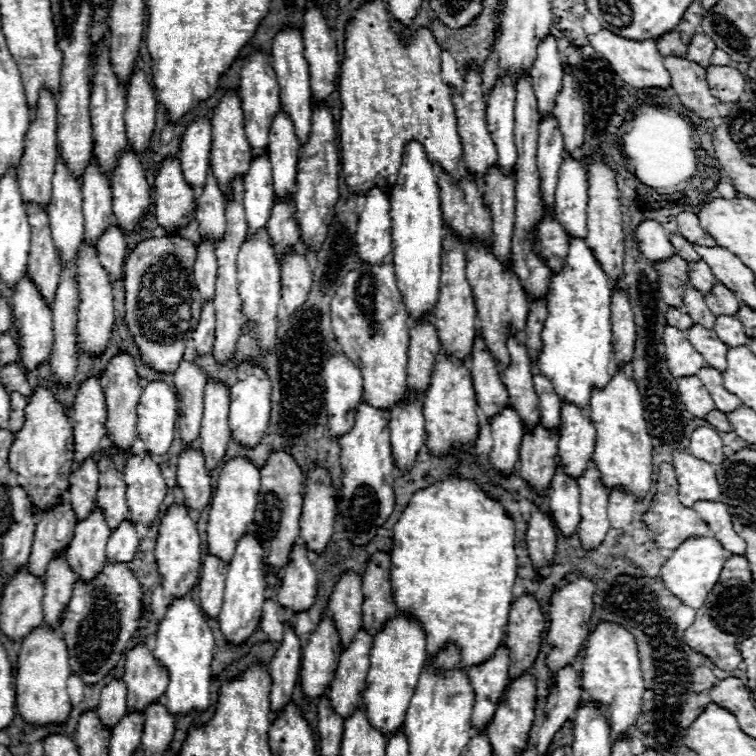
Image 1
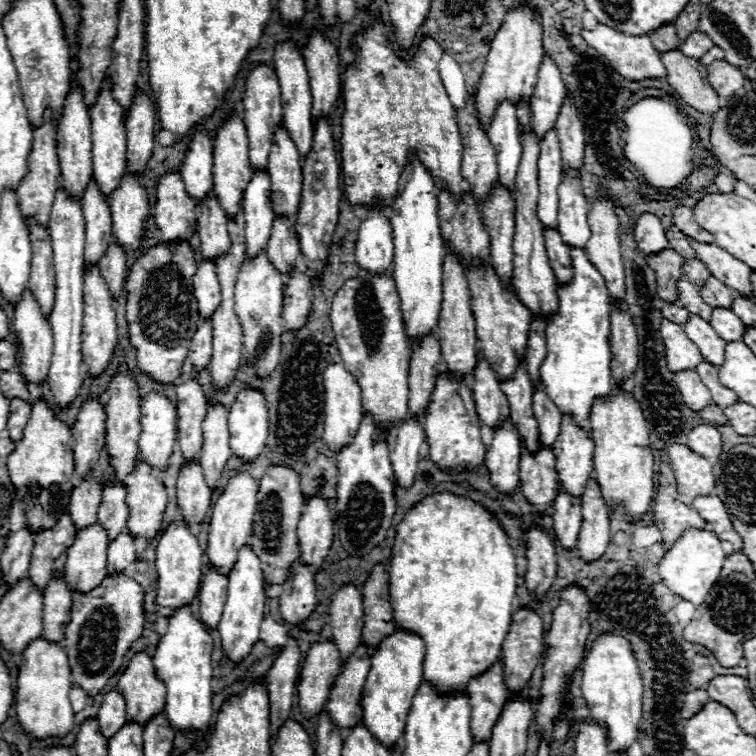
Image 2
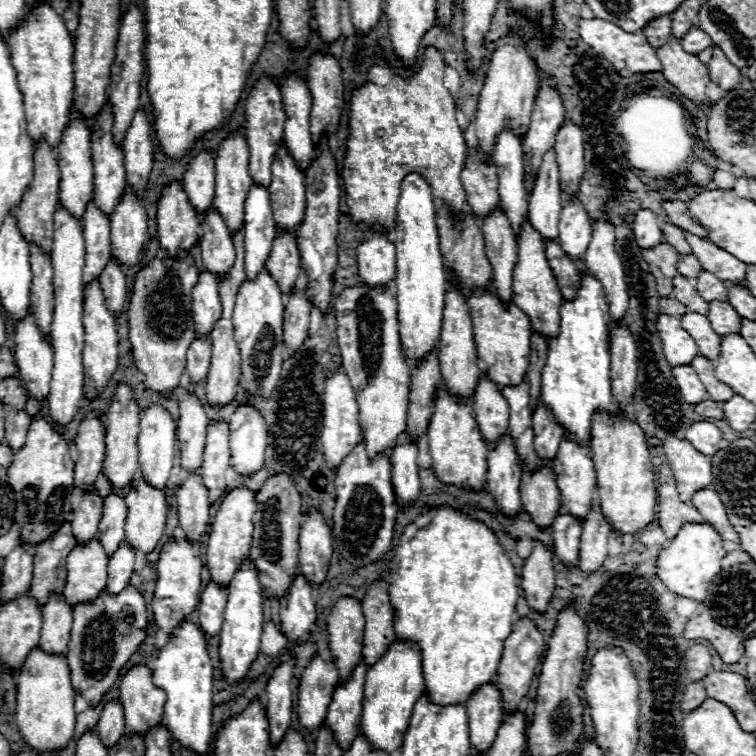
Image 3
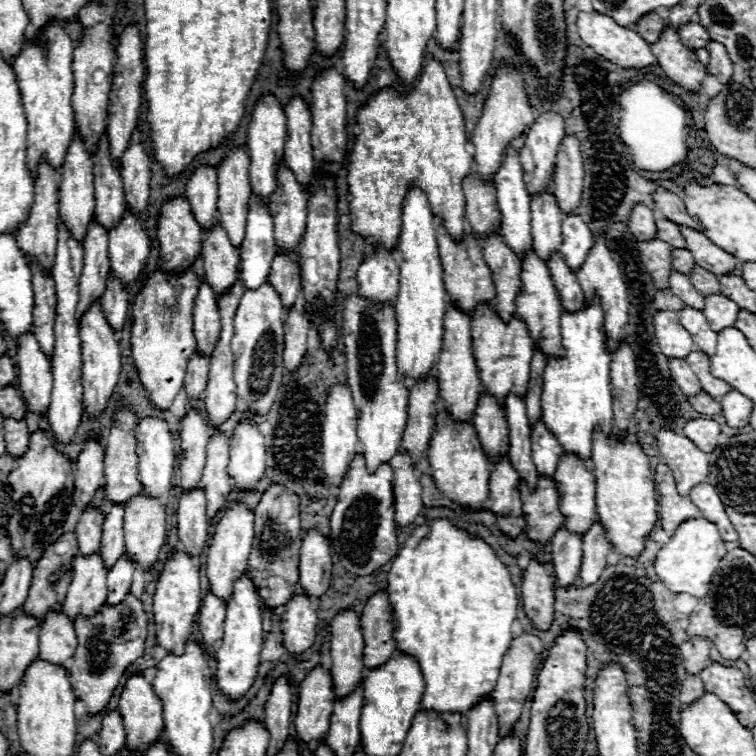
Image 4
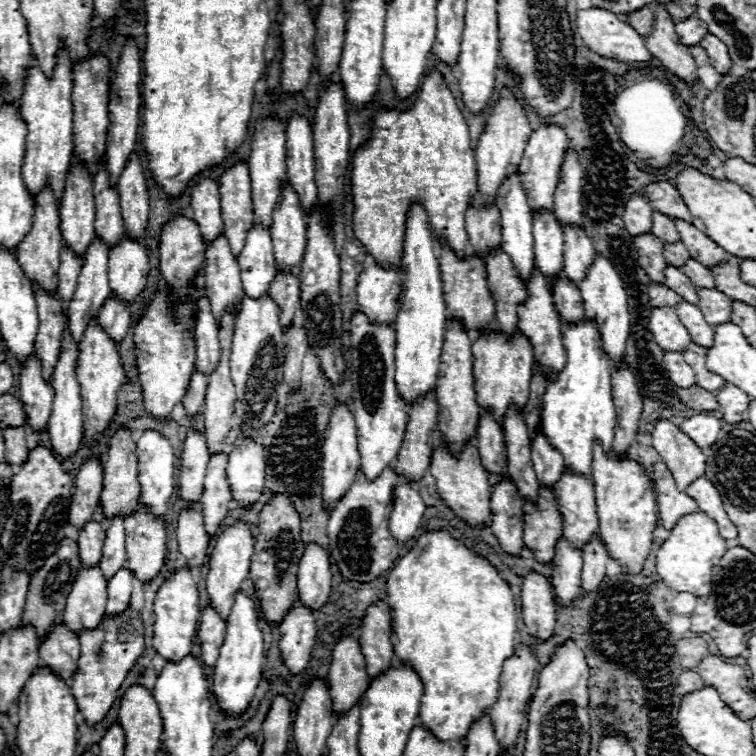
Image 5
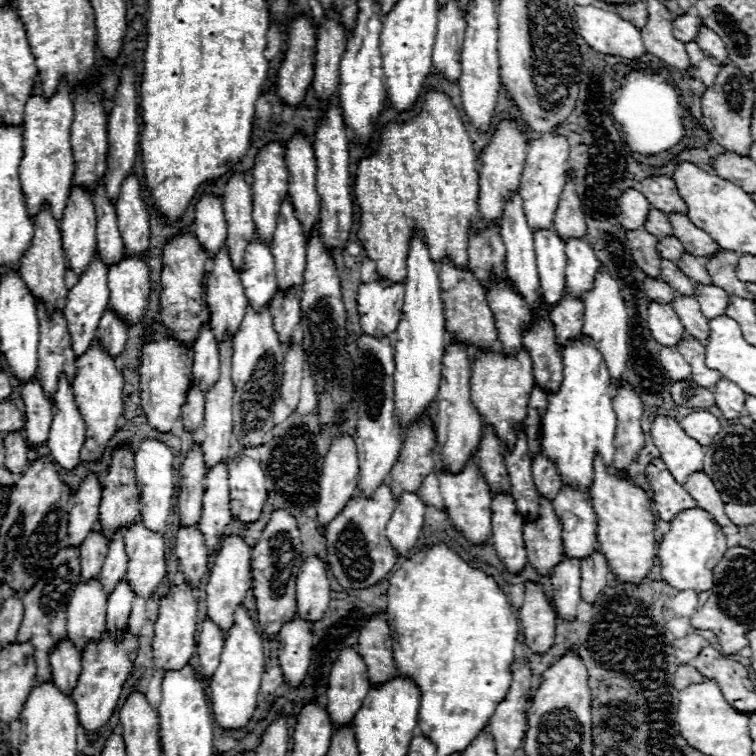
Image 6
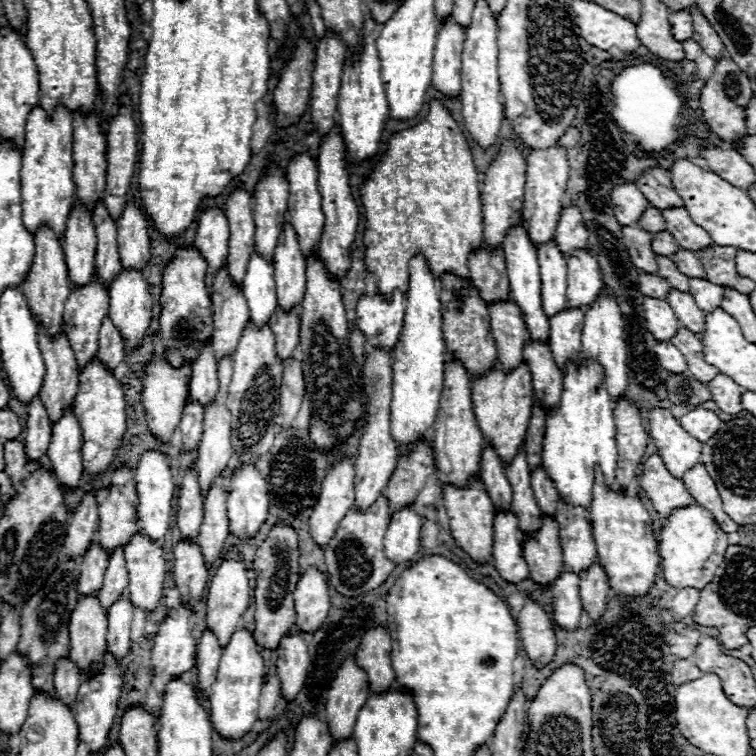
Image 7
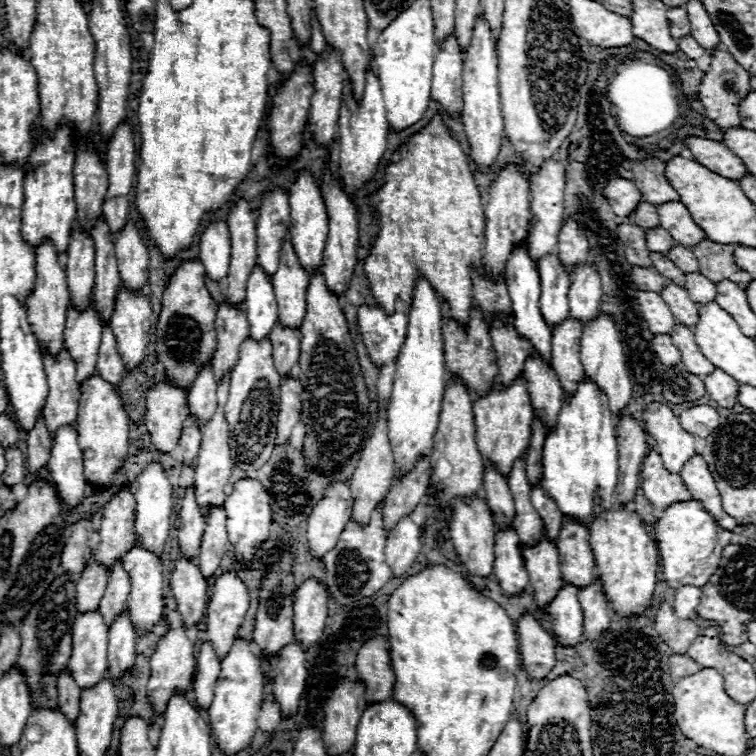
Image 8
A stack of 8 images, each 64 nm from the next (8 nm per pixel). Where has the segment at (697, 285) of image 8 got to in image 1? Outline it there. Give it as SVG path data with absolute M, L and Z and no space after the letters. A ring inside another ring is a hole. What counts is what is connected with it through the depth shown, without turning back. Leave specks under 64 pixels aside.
M718 316L716 324L714 324L716 334L720 336L720 340L724 340L726 346L740 346L746 344L746 334L744 334L744 326L740 324L738 318L734 316Z

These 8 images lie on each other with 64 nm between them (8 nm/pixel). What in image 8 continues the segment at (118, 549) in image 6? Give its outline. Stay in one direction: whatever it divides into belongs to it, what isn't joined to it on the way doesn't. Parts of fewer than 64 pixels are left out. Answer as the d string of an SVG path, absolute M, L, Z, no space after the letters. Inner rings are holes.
M116 562L116 566L112 568L112 574L110 574L106 592L100 600L100 614L102 614L104 622L108 624L108 628L116 620L116 616L120 616L128 608L128 594L130 594L128 572L122 568L122 562Z

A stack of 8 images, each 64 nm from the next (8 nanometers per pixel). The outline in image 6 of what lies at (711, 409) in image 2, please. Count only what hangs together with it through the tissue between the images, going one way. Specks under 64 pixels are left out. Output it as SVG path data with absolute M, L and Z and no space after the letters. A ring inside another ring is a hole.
M676 380L670 384L670 396L678 406L688 408L706 408L714 404L714 394L708 388L698 386L694 380Z

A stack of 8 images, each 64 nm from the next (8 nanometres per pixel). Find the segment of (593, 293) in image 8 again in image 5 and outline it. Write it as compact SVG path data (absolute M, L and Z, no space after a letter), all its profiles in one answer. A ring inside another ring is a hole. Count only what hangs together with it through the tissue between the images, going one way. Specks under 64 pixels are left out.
M566 226L564 228L564 274L574 284L580 284L586 278L588 268L596 258L592 240L582 228Z

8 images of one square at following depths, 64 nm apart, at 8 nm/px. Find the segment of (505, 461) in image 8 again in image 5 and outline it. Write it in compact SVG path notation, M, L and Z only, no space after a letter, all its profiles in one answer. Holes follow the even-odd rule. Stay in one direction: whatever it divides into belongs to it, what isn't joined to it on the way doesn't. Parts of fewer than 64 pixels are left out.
M498 330L492 334L480 336L472 344L474 354L474 390L476 390L476 402L482 410L490 410L494 414L494 420L502 426L504 414L508 412L510 404L514 404L520 412L524 410L524 404L528 402L530 392L530 380L534 370L534 354L532 346L528 344L526 336L522 332L514 334L514 340L506 340Z

